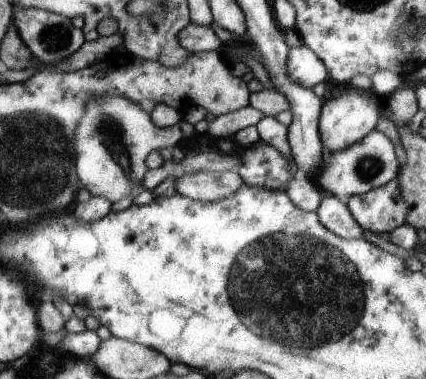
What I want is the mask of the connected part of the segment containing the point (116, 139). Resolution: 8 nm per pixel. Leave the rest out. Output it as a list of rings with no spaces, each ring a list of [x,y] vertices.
[[[120,96],[92,98],[82,123],[78,126],[77,173],[82,186],[92,195],[103,195],[111,203],[142,189],[143,177],[150,171],[147,157],[157,149],[174,148],[184,138],[184,123],[169,128],[159,128],[146,113],[133,101]]]

